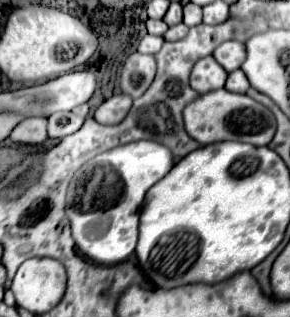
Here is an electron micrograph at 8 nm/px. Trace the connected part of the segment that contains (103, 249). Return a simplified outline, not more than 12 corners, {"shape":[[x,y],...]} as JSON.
{"shape":[[135,141],[67,191],[79,251],[113,267],[137,247],[145,193],[175,165]]}

